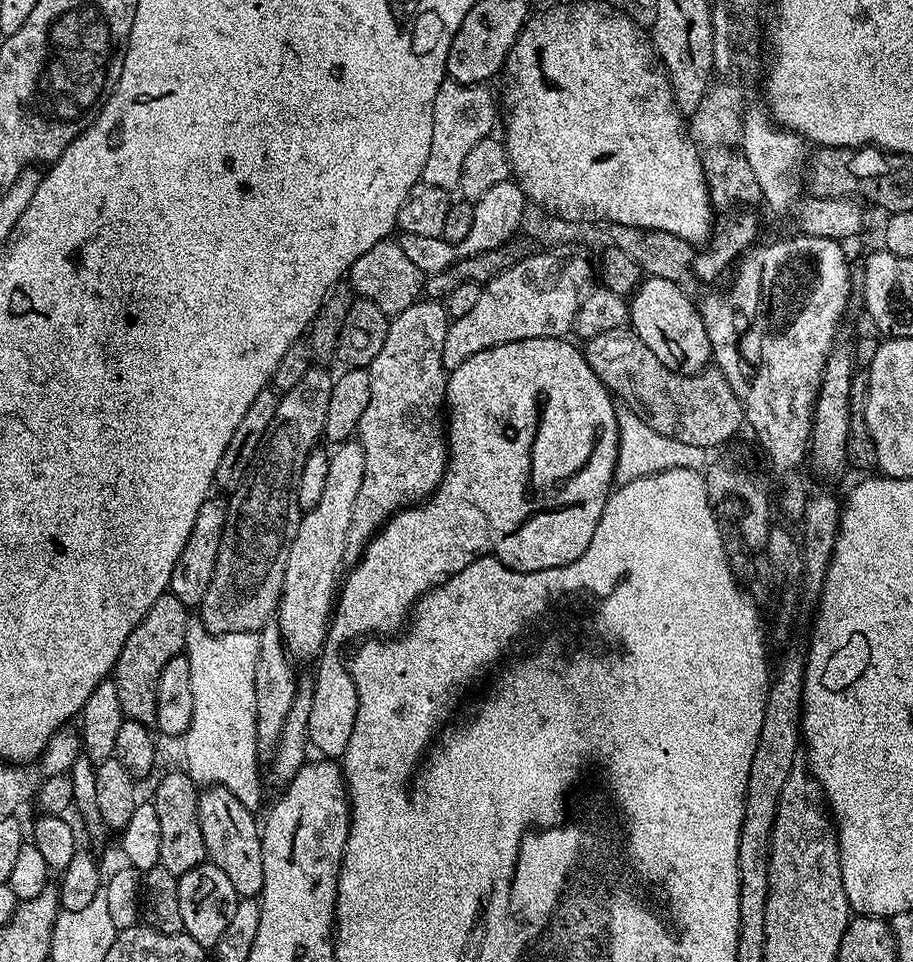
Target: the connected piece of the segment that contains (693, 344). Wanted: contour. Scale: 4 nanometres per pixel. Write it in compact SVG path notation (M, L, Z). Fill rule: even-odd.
M648 276L641 279L639 288L630 297L630 328L638 338L642 338L642 342L646 342L646 347L656 355L658 362L662 362L662 366L666 366L666 370L674 370L683 376L693 376L695 372L703 372L709 367L712 347L697 301L692 301L684 292L686 291L681 285L667 281L666 278Z

